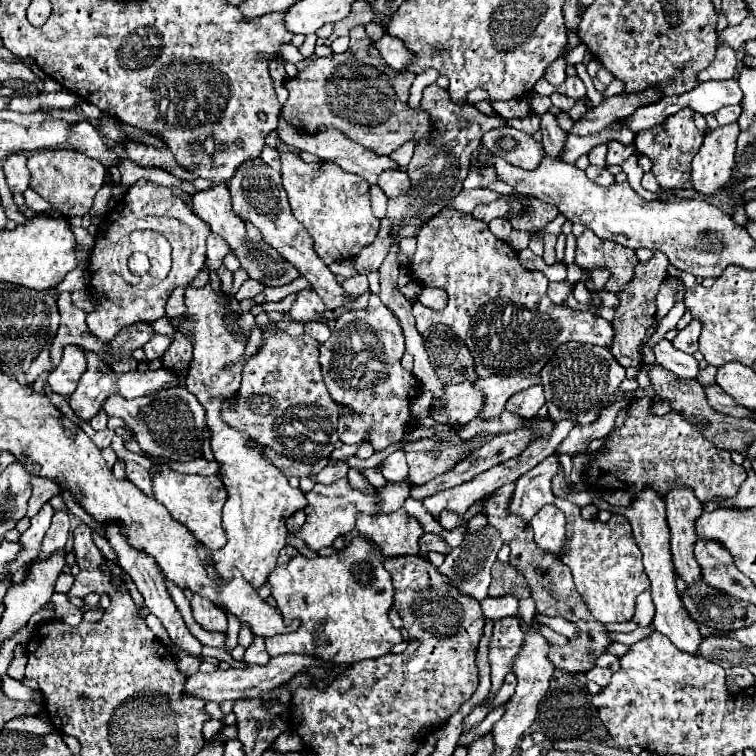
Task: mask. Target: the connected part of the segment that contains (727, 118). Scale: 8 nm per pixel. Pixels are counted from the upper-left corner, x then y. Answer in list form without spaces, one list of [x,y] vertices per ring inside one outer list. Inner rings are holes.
[[[724,106],[724,108],[720,108],[714,116],[716,116],[718,124],[730,124],[730,122],[736,122],[738,116],[740,116],[740,106]]]

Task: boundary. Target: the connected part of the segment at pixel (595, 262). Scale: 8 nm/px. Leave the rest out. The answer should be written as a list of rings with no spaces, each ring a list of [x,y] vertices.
[[[584,230],[584,234],[576,238],[574,262],[580,264],[582,270],[592,270],[596,266],[610,268],[612,278],[608,280],[606,290],[616,294],[632,278],[638,258],[634,250],[614,244],[612,240],[600,240],[592,230]]]

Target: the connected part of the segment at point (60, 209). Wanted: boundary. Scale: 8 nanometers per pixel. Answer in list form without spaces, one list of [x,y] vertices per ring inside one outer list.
[[[44,148],[28,156],[28,168],[32,172],[30,188],[36,190],[52,208],[64,218],[84,216],[94,202],[96,192],[104,182],[104,166],[98,160],[88,160],[72,148]]]

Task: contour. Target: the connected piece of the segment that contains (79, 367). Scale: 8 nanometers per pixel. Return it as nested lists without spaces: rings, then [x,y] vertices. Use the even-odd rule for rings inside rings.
[[[68,344],[64,346],[60,364],[48,376],[48,386],[62,396],[70,396],[76,390],[78,378],[82,376],[84,370],[86,370],[84,348],[76,344]]]

